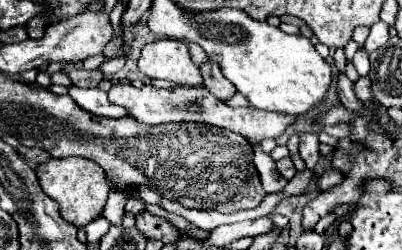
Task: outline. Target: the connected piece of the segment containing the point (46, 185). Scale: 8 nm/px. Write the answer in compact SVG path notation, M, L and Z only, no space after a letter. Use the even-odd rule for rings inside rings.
M82 157L50 159L36 167L36 175L42 191L60 205L60 215L64 221L76 227L86 227L88 223L92 223L102 215L102 209L110 193L110 185L106 181L104 169L100 169L100 165L96 165L94 161Z

